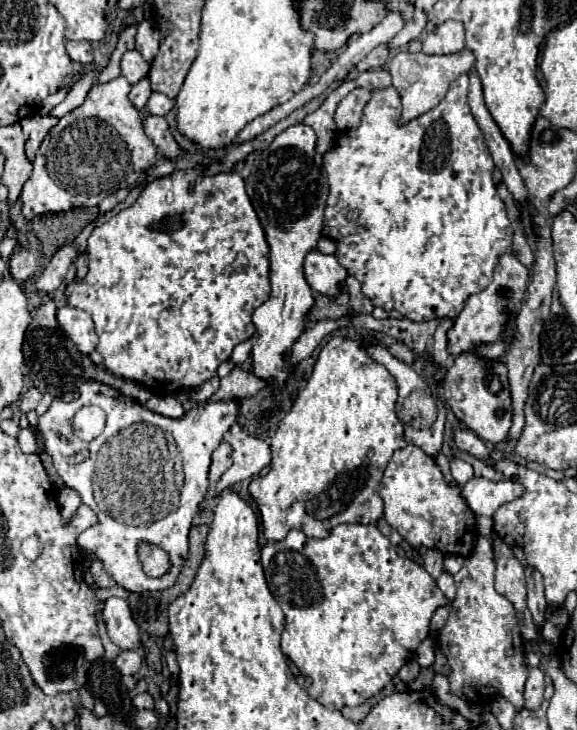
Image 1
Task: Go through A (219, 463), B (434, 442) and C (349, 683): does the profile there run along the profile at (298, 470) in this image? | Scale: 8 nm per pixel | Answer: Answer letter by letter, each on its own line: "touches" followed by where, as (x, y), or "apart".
A: apart
B: touches (404, 435)
C: touches (321, 537)

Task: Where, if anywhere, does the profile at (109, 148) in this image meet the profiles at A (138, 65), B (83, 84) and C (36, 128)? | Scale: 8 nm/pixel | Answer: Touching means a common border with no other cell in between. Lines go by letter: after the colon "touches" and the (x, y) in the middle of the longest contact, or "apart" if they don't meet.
A: touches (125, 78)
B: touches (81, 103)
C: touches (43, 138)

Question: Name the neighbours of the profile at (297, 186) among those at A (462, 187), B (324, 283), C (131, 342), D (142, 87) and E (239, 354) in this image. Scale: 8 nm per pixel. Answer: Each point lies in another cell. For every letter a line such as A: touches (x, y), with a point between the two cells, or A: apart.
A: touches (328, 193)
B: touches (304, 272)
C: touches (268, 254)
D: apart
E: touches (253, 345)

